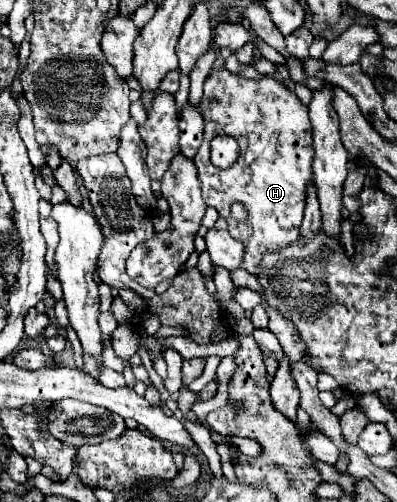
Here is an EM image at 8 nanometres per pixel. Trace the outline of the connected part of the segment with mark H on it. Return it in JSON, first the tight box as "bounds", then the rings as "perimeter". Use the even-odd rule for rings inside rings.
{"bounds":[193,68,313,276],"perimeter":[[[225,68],[213,70],[207,76],[199,106],[205,120],[205,138],[193,162],[199,172],[203,200],[229,222],[235,222],[229,214],[233,202],[243,202],[247,206],[249,210],[247,226],[229,226],[229,232],[245,244],[245,260],[241,268],[257,276],[257,262],[261,262],[261,256],[265,252],[277,252],[277,248],[283,248],[285,244],[293,242],[295,236],[299,236],[299,226],[305,208],[305,186],[307,180],[311,178],[311,162],[313,162],[313,140],[311,140],[311,122],[309,122],[307,106],[297,98],[293,90],[289,90],[275,76],[261,76],[259,80],[243,80],[241,76],[231,74]],[[221,134],[233,136],[241,148],[239,160],[227,170],[213,166],[209,158],[209,142]]]}

